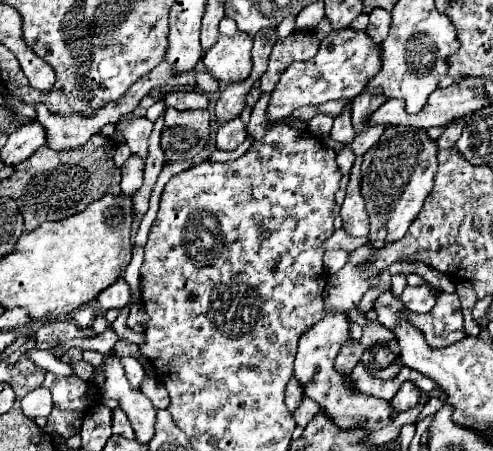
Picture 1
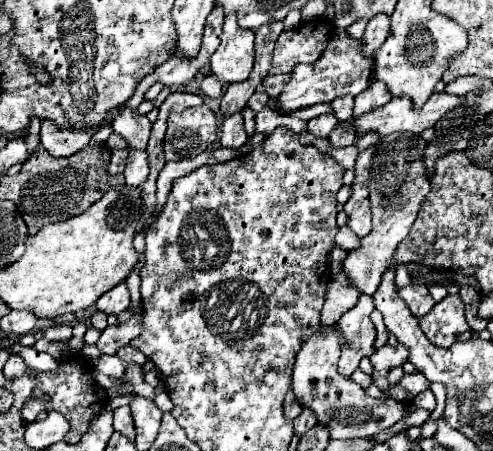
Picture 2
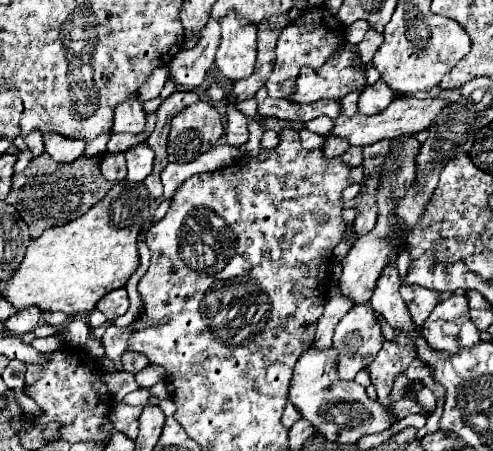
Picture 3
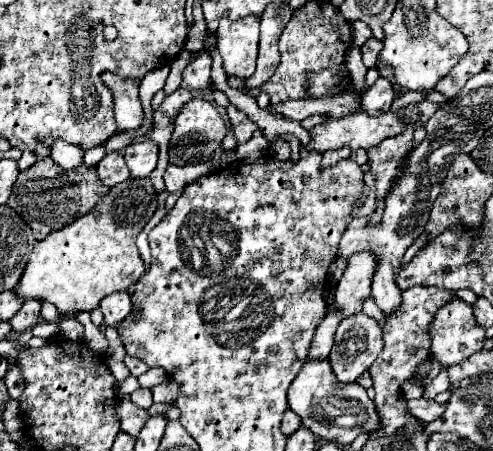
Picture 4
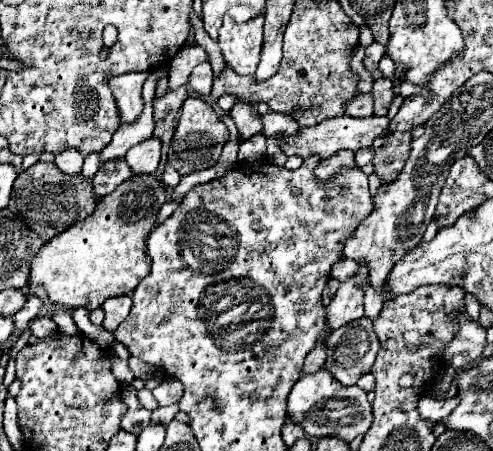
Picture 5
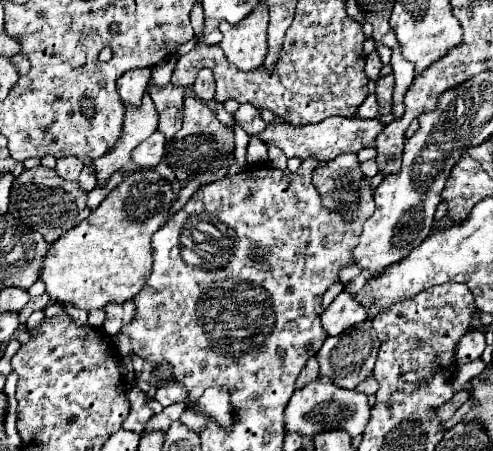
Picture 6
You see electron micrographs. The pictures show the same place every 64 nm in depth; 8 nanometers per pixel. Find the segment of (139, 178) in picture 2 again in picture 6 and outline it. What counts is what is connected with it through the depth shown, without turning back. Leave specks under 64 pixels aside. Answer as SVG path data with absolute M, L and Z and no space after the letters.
M154 132L148 140L144 140L144 142L132 152L134 162L136 162L138 166L148 166L148 168L156 166L156 164L162 160L162 156L164 156L164 144L166 144L164 134Z

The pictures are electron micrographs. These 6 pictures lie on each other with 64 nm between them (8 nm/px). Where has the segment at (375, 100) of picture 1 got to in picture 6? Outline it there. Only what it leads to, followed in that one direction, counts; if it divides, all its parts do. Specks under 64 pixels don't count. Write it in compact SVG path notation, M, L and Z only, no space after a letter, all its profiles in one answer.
M392 74L378 78L378 82L376 82L376 98L378 98L378 104L380 104L380 114L390 114L392 90L394 90Z

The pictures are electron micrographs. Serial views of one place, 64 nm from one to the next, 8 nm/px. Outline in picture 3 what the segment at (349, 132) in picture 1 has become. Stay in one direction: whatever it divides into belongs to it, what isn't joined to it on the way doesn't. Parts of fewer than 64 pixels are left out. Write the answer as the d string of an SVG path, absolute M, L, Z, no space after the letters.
M330 136L322 150L324 150L324 156L326 156L326 158L336 158L336 156L344 154L348 148L350 148L348 142L344 142L344 140L338 138L338 136Z

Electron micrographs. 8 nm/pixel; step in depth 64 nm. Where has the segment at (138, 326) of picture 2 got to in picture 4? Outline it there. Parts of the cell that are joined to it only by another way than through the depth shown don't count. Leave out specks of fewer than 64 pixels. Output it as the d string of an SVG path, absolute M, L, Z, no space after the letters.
M106 328L106 336L108 336L108 342L110 342L110 348L106 352L106 360L108 360L108 366L110 366L110 372L112 376L118 380L118 382L124 382L130 372L124 364L124 356L126 356L126 350L122 348L122 342L118 338L118 332L116 328Z

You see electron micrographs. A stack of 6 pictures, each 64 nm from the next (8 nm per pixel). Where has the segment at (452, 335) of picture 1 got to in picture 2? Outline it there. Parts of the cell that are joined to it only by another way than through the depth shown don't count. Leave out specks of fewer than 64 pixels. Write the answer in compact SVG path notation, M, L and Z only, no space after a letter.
M458 294L444 298L420 318L420 328L434 346L441 348L450 348L454 342L472 338L472 330L464 316L464 302Z

